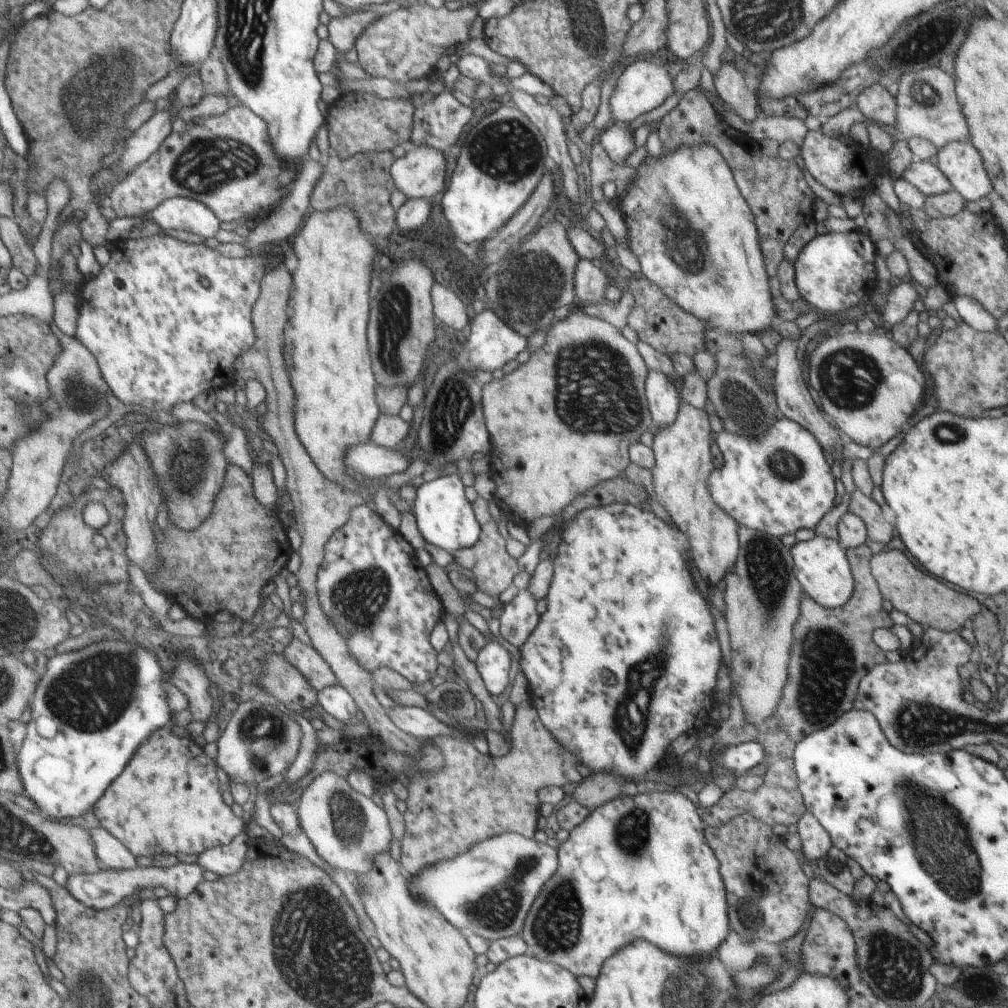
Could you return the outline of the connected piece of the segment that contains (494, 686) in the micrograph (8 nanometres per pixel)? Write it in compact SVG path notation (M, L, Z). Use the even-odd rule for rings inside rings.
M489 640L488 643L478 646L474 666L485 691L492 698L498 698L503 688L507 686L507 672L509 672L507 652L499 644Z

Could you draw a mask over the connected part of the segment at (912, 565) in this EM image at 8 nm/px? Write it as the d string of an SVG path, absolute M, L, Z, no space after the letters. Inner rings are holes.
M889 548L881 551L870 558L869 566L875 582L881 584L884 600L890 601L898 611L905 612L915 623L926 624L939 631L959 631L983 610L975 594L963 594L963 590L955 590L955 586L947 586L941 578L927 574L927 570L923 570L911 554L903 554L903 550Z

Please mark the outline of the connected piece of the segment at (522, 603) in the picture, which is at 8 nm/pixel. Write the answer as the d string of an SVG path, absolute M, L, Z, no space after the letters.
M525 588L525 590L519 590L511 602L502 606L502 614L499 617L499 634L503 640L517 647L517 649L525 643L529 634L531 634L537 625L539 615L537 615L535 605L535 598Z

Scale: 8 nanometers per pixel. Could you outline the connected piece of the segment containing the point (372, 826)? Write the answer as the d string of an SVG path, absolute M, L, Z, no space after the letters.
M327 770L323 774L319 774L317 778L313 778L313 782L305 788L297 805L297 810L302 831L314 846L316 853L335 869L341 869L347 874L367 872L373 866L375 854L388 852L388 844L392 835L383 808L376 806L371 798L355 792L347 783L347 778L335 770Z

